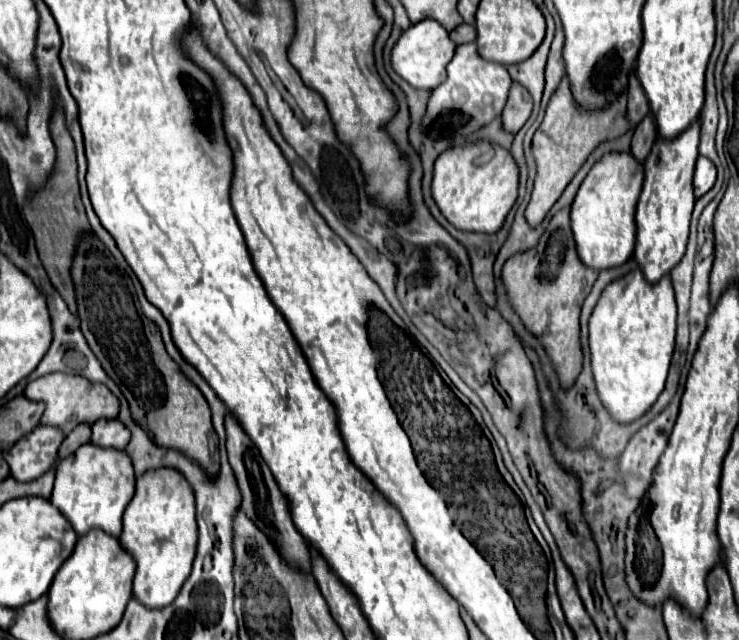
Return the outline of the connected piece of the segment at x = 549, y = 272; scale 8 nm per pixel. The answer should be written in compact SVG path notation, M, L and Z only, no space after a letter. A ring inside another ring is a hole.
M569 206L561 208L549 222L539 244L525 252L513 254L503 266L503 282L509 300L525 326L539 336L547 348L563 386L571 386L583 366L583 350L579 340L579 314L585 296L589 294L597 272L589 272L577 260L573 232L569 228Z

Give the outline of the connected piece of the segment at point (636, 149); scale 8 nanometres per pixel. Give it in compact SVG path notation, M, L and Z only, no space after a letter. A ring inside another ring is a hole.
M645 116L641 120L641 124L637 124L635 134L633 134L633 142L631 142L631 154L637 156L639 162L643 162L647 158L647 154L651 152L651 146L657 138L657 130L653 128L653 116Z

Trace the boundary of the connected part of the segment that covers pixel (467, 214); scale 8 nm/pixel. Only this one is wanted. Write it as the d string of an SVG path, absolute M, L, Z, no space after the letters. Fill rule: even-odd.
M477 140L439 154L431 190L439 210L455 228L493 234L503 226L505 216L517 200L519 166L509 150L487 140Z

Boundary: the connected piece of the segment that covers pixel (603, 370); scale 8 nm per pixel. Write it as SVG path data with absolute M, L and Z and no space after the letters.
M635 268L601 292L589 320L589 348L599 398L615 420L637 420L661 394L675 346L675 320L671 276L665 276L661 284L647 284L641 268Z

